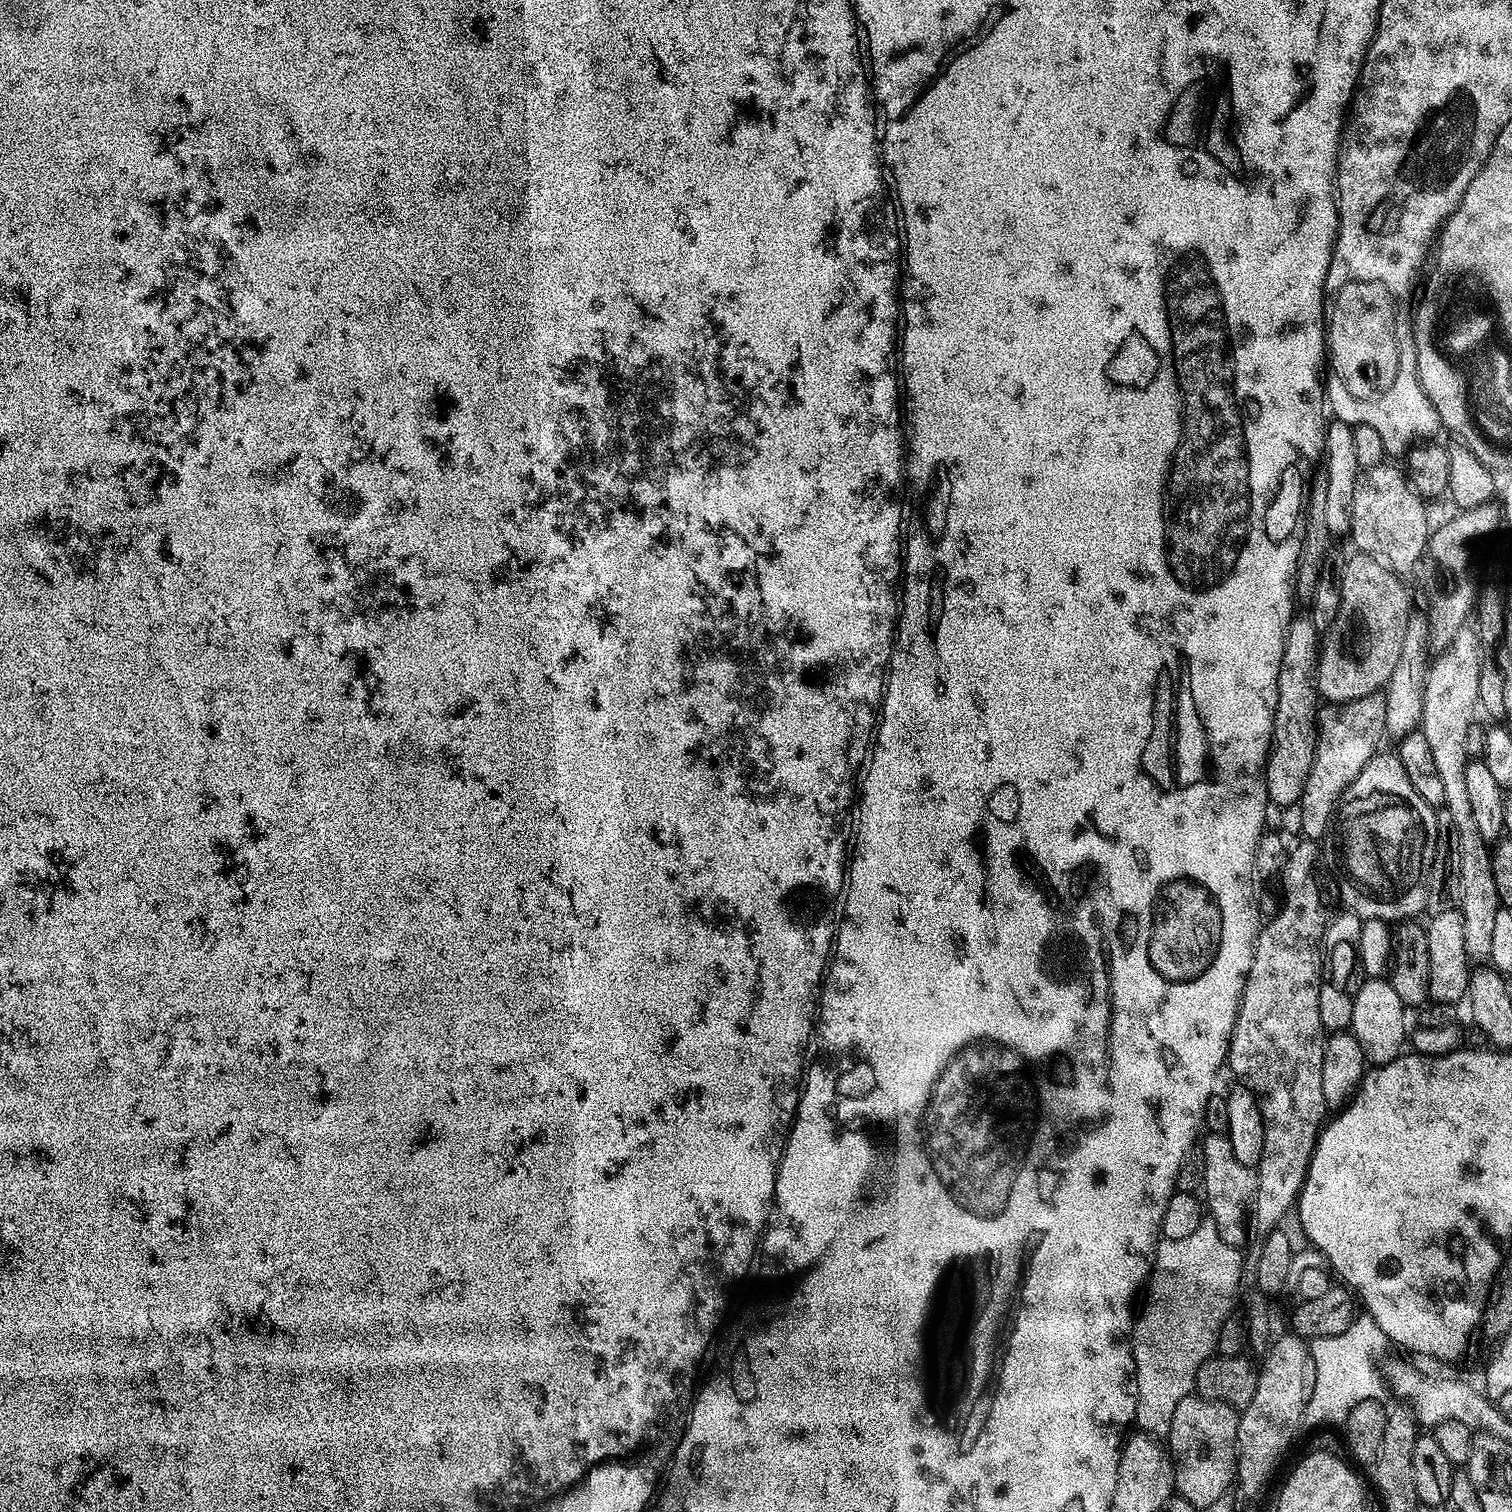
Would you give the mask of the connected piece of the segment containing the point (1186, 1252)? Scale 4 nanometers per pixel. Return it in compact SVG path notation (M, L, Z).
M1205 1218L1198 1226L1198 1230L1194 1230L1194 1234L1190 1234L1187 1238L1178 1238L1177 1240L1161 1239L1156 1246L1156 1257L1152 1259L1152 1271L1150 1273L1150 1283L1148 1288L1148 1305L1144 1309L1139 1309L1138 1315L1135 1317L1132 1326L1132 1357L1136 1363L1136 1419L1135 1427L1141 1433L1147 1434L1153 1438L1167 1437L1168 1432L1172 1429L1174 1422L1174 1410L1178 1406L1178 1402L1182 1402L1182 1398L1193 1395L1196 1387L1196 1375L1198 1374L1198 1366L1202 1366L1202 1362L1209 1360L1216 1352L1216 1343L1218 1342L1218 1334L1222 1330L1222 1326L1233 1315L1232 1307L1237 1307L1239 1293L1239 1276L1242 1274L1244 1257L1240 1248L1230 1246L1226 1242L1222 1242L1222 1238L1218 1234L1218 1230L1214 1226L1211 1218Z

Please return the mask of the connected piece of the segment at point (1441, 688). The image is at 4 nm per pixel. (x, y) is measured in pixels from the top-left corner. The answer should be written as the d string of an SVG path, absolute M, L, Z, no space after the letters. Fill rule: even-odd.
M1461 634L1454 638L1448 648L1429 665L1428 675L1424 678L1424 701L1422 702L1422 718L1420 728L1426 734L1426 742L1430 745L1430 755L1434 757L1434 767L1442 778L1443 807L1454 818L1454 827L1458 829L1458 862L1460 863L1460 903L1458 905L1464 921L1462 927L1466 933L1466 954L1469 961L1487 961L1493 945L1494 917L1500 913L1502 907L1498 898L1498 886L1494 886L1494 870L1492 869L1492 854L1489 841L1478 834L1478 825L1474 822L1474 813L1470 806L1468 791L1466 790L1466 766L1470 755L1465 749L1465 733L1470 723L1477 719L1480 708L1478 694L1478 674L1482 659L1481 637L1475 634Z

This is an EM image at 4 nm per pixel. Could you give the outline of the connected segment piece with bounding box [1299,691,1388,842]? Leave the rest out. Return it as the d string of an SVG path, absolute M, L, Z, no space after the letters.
M1383 691L1341 705L1325 703L1317 711L1314 762L1299 802L1302 808L1301 830L1307 839L1320 842L1330 832L1341 794L1347 790L1350 782L1354 782L1354 778L1358 778L1358 774L1362 774L1362 766L1366 766L1366 762L1376 755L1381 747L1380 739L1387 732Z

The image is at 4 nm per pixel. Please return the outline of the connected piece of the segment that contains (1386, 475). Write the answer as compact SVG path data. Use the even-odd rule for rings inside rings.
M1391 463L1365 468L1356 479L1348 532L1356 547L1353 549L1359 555L1374 558L1374 562L1386 566L1386 570L1405 574L1420 559L1425 559L1430 523L1428 512L1424 509L1425 497L1412 487L1409 477L1401 469L1400 473Z

